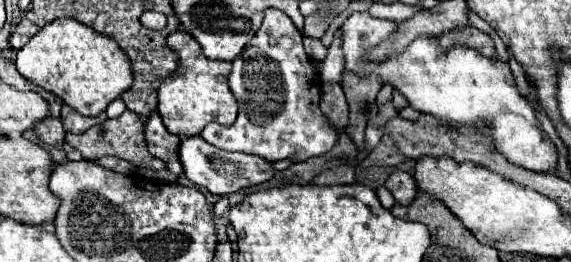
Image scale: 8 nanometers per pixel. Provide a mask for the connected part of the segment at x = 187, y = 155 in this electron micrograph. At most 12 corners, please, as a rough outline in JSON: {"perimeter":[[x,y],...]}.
{"perimeter":[[202,137],[182,139],[192,183],[230,195],[276,169],[258,155],[230,153]]}

